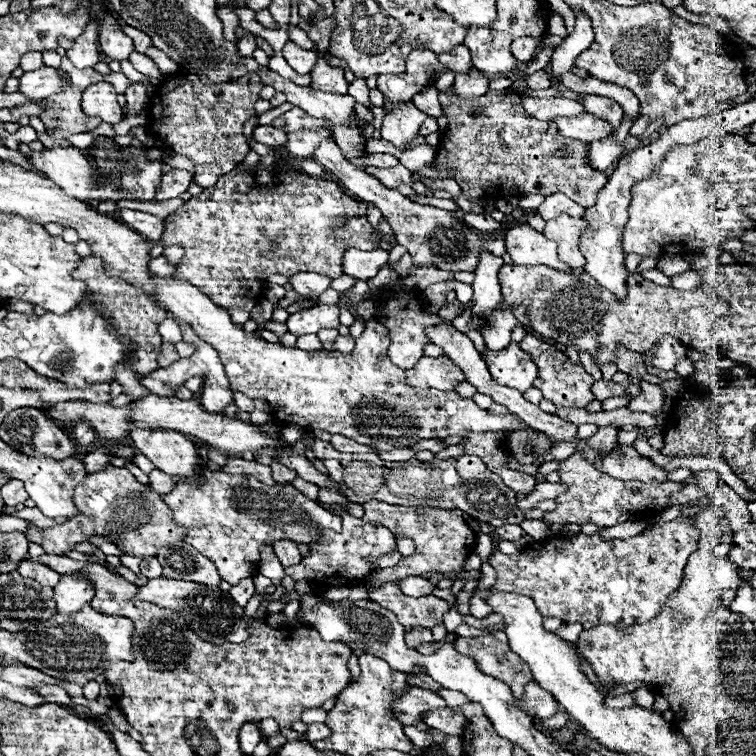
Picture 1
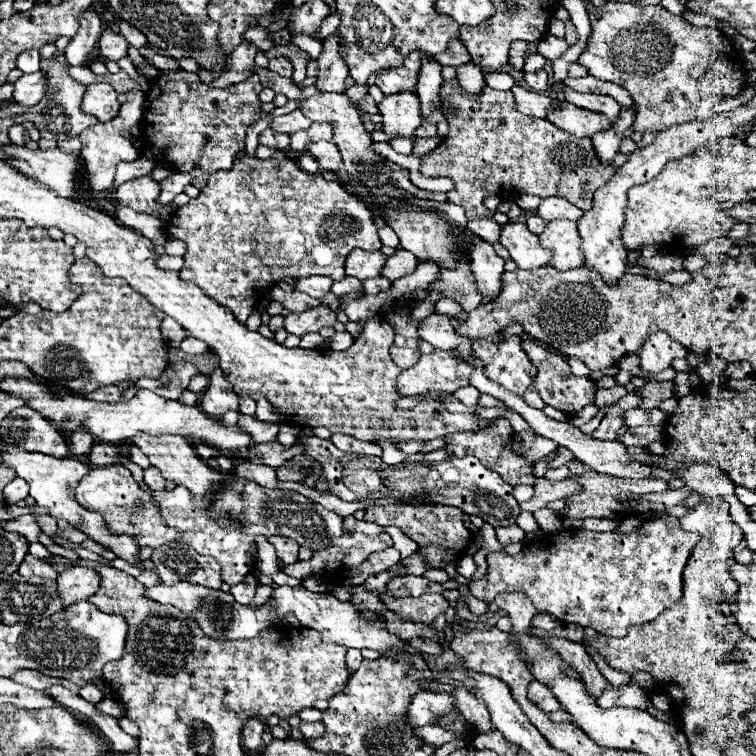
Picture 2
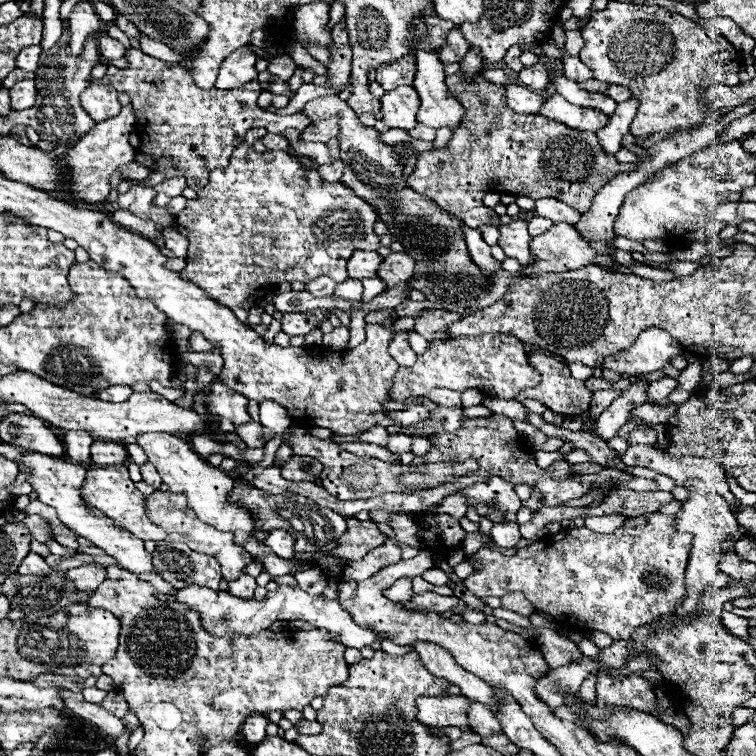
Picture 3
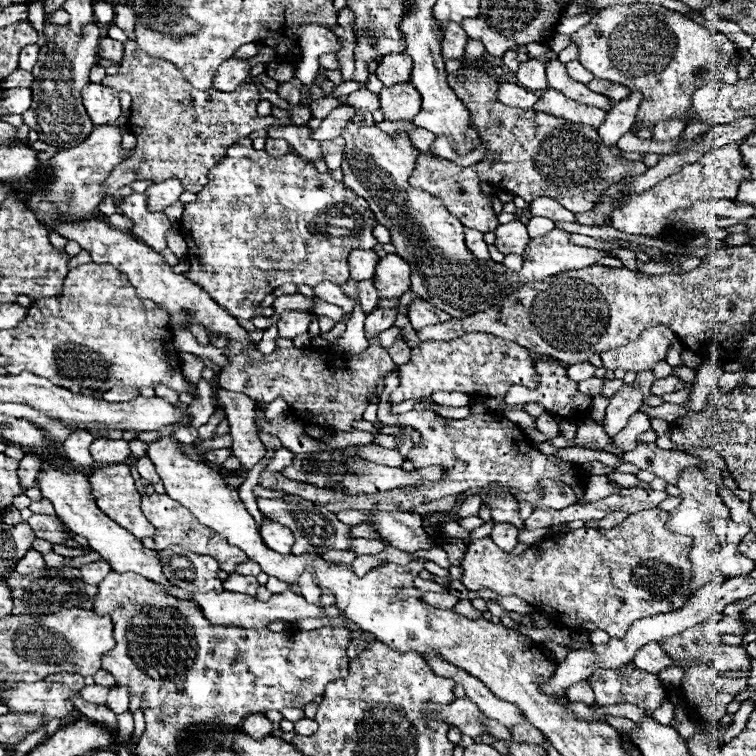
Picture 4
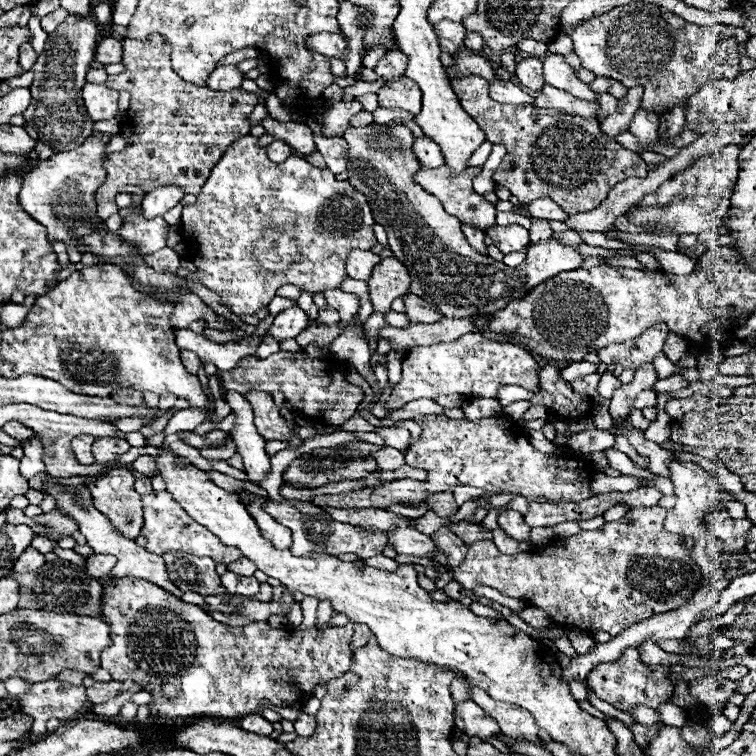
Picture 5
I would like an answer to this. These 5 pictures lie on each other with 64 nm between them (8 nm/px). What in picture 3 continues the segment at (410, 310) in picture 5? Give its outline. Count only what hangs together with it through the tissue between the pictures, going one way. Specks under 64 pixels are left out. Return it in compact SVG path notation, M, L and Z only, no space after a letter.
M424 308L414 316L414 330L422 334L426 340L448 340L444 336L444 326L452 324L452 320L458 320L458 314L446 312L446 310L434 310Z

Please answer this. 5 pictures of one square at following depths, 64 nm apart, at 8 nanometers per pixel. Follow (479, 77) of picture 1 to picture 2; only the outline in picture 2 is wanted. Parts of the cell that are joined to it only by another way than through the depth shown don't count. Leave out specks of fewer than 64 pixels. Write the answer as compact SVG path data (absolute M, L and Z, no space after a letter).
M472 60L468 64L462 64L462 68L458 68L458 82L460 82L462 90L466 90L470 94L480 94L484 88L482 68L476 66Z

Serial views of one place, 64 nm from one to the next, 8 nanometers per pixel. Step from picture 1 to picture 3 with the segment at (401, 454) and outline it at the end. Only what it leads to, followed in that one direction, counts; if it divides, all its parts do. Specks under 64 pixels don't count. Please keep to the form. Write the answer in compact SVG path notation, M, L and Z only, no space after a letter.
M375 427L374 429L370 429L359 436L340 435L340 438L342 441L346 442L353 442L353 441L367 442L378 444L379 446L386 448L389 434L386 432L385 428Z

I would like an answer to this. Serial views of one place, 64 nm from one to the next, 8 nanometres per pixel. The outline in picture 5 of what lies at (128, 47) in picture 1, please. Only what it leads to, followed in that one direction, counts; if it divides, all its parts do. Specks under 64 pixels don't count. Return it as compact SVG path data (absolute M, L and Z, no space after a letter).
M102 38L102 40L98 42L94 60L96 60L98 64L102 64L102 66L122 62L122 42L116 40L116 38Z

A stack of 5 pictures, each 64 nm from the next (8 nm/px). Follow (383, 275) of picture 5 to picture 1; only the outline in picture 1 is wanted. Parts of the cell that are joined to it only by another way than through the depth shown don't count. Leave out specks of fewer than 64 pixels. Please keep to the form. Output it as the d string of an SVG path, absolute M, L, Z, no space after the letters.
M404 254L400 260L396 260L396 262L392 262L392 264L388 264L390 266L390 270L396 274L396 276L408 276L410 274L410 268L412 268L412 256L410 254Z

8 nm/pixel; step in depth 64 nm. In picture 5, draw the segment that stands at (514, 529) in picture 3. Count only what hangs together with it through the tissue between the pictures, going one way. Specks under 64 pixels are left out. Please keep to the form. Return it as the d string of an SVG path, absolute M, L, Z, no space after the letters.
M502 528L492 530L492 534L494 534L494 544L496 544L496 548L498 548L502 554L520 554L520 552L522 552L522 550L520 550L520 544L518 544L516 540L508 538Z

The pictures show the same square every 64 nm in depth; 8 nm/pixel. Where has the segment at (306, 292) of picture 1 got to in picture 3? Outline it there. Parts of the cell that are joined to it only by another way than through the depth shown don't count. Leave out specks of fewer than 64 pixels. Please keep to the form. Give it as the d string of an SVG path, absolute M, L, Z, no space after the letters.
M320 276L314 282L308 282L306 286L308 286L308 292L314 294L314 296L328 296L328 298L332 298L336 282L332 278L328 278L328 276Z

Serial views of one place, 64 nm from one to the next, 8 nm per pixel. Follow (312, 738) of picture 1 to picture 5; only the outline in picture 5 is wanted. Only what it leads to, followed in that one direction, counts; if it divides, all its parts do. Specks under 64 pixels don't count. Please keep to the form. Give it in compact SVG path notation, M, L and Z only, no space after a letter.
M302 710L300 716L298 716L298 720L294 722L294 730L296 730L298 736L312 736L314 730L316 730L316 718L310 716L310 714L306 714Z

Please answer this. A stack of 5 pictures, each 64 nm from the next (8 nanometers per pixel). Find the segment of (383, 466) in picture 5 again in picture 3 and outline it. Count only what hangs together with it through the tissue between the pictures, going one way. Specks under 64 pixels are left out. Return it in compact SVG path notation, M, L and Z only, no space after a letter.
M344 442L340 444L344 450L356 454L356 456L362 456L362 458L376 458L376 460L386 460L390 464L398 464L400 462L400 456L398 454L392 454L390 450L378 446L378 444L366 444L366 442Z

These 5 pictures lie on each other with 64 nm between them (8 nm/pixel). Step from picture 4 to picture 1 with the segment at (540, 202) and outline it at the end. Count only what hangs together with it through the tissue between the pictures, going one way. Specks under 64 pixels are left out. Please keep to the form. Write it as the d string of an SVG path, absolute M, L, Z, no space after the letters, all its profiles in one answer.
M552 194L552 196L546 196L546 200L538 206L538 214L544 218L544 220L552 220L556 216L562 216L562 214L568 214L568 216L574 216L574 218L582 218L584 216L584 208L578 206L576 202L572 202L568 196L564 194Z

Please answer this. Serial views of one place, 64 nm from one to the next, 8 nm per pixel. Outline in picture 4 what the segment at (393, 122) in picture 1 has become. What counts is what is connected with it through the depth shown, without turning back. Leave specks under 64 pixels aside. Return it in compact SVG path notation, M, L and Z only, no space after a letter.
M400 82L380 92L380 106L386 120L412 120L420 112L420 102L420 92L412 82Z

